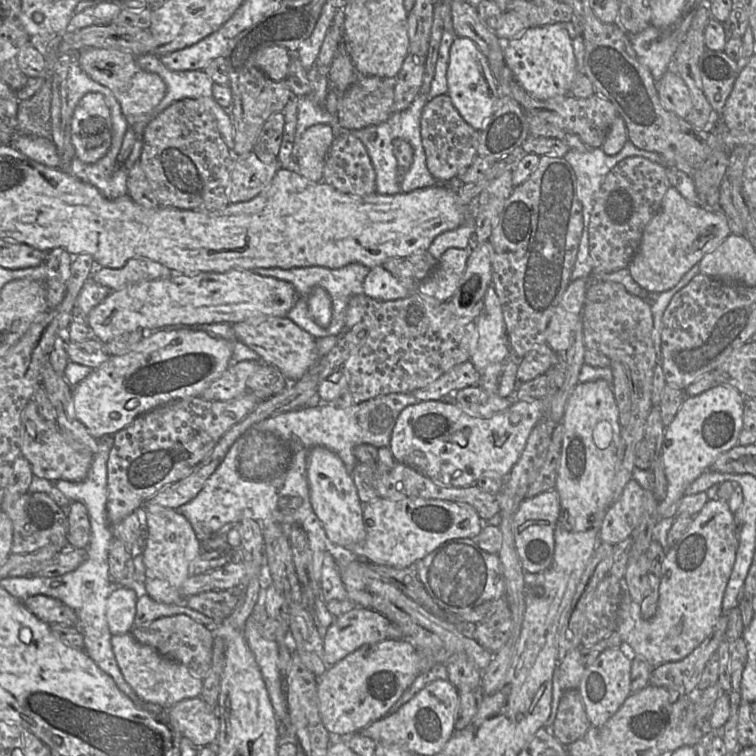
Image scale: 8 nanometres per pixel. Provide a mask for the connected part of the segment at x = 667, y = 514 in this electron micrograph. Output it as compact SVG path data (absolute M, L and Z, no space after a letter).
M719 384L699 395L687 396L673 421L666 427L661 451L667 479L667 495L658 502L661 518L674 518L688 486L710 470L719 455L738 445L743 427L744 395L731 385Z

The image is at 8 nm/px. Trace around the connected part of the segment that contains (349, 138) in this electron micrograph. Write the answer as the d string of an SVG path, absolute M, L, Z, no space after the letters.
M348 131L337 134L327 152L323 182L346 194L376 193L376 173L365 145Z

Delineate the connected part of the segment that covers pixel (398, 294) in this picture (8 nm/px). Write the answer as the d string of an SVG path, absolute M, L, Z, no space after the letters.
M383 265L370 268L363 287L367 296L382 301L402 299L410 294L410 291Z

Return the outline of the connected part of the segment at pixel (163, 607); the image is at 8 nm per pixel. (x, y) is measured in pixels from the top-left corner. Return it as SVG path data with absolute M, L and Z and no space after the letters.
M140 591L138 593L138 600L136 603L136 615L134 619L134 624L137 627L148 626L154 620L173 616L177 614L185 614L192 619L204 624L211 629L214 624L213 619L210 617L189 608L185 601L180 601L178 603L166 604L154 600L147 594L142 594Z

